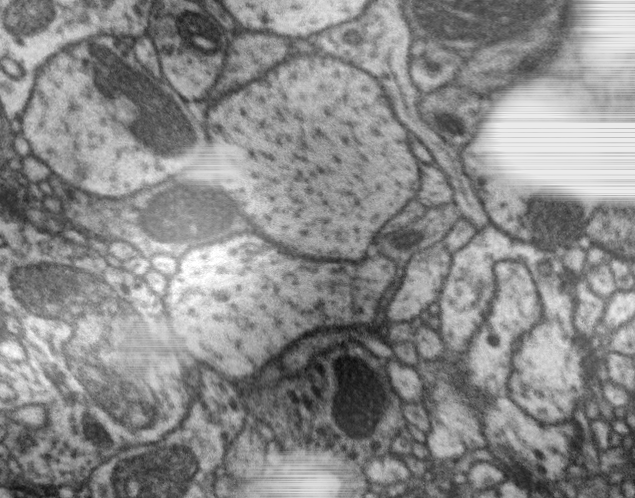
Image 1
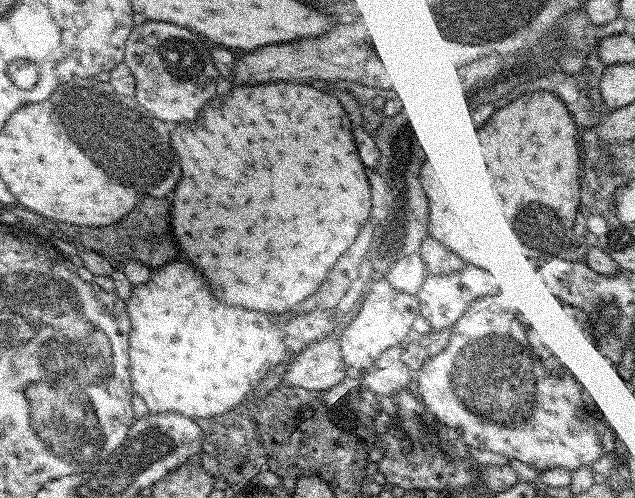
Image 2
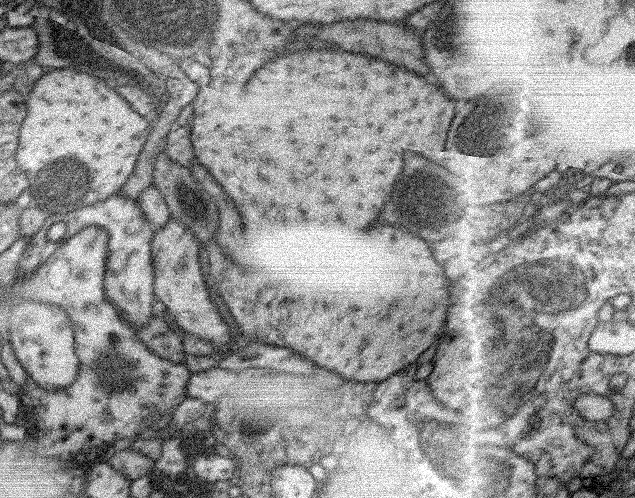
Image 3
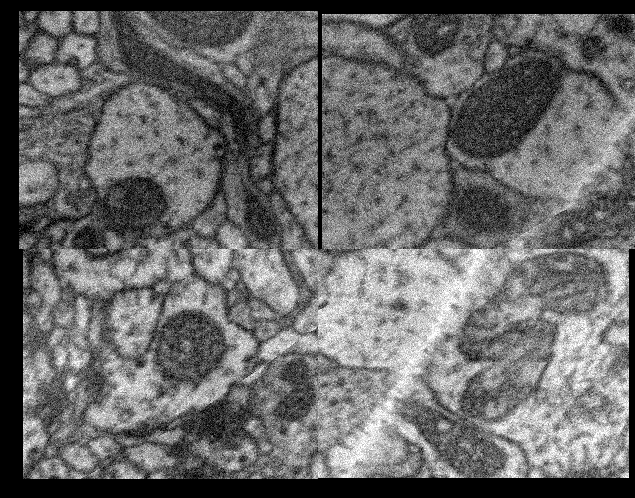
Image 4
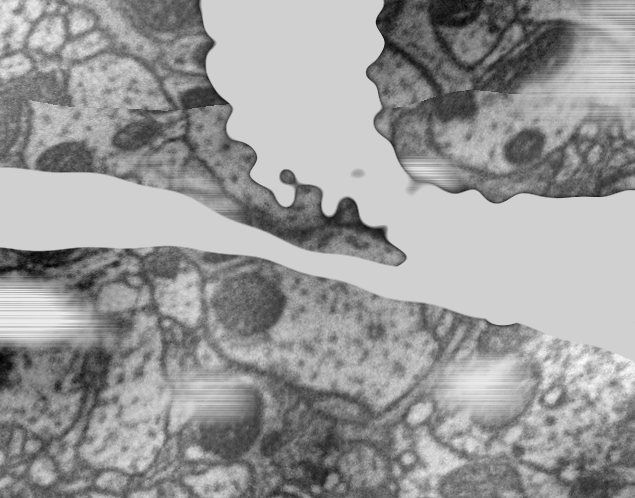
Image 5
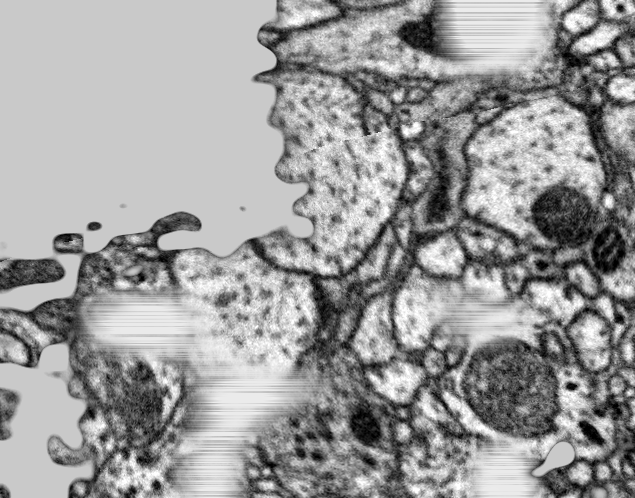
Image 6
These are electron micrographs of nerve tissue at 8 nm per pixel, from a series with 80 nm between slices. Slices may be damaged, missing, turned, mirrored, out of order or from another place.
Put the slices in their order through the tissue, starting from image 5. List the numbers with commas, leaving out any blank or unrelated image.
5, 1, 3, 4, 2, 6

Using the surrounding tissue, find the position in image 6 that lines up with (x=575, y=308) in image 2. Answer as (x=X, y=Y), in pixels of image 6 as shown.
(x=558, y=334)

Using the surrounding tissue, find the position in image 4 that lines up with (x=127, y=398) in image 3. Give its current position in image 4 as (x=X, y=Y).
(x=194, y=372)

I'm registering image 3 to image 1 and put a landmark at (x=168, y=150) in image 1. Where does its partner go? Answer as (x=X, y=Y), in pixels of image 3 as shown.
(x=480, y=149)

